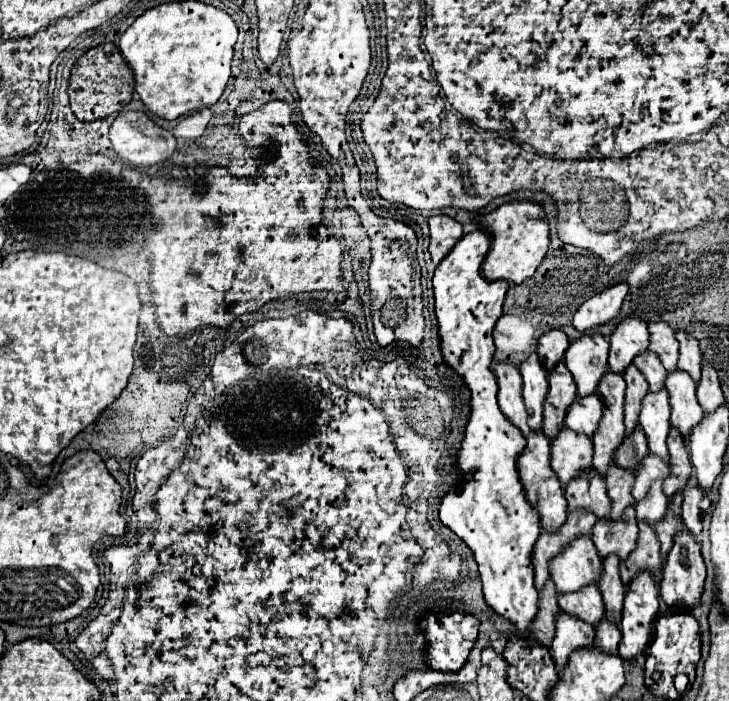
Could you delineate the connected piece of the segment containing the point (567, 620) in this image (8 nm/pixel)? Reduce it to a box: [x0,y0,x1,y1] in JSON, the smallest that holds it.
[550,613,596,669]

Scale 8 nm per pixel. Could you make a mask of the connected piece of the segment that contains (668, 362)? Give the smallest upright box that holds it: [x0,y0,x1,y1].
[648,321,678,373]

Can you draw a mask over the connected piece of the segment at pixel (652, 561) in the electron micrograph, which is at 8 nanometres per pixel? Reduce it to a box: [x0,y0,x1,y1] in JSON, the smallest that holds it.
[620,523,662,587]

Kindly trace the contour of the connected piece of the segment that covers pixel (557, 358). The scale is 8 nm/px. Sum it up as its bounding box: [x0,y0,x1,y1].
[538,329,570,371]

